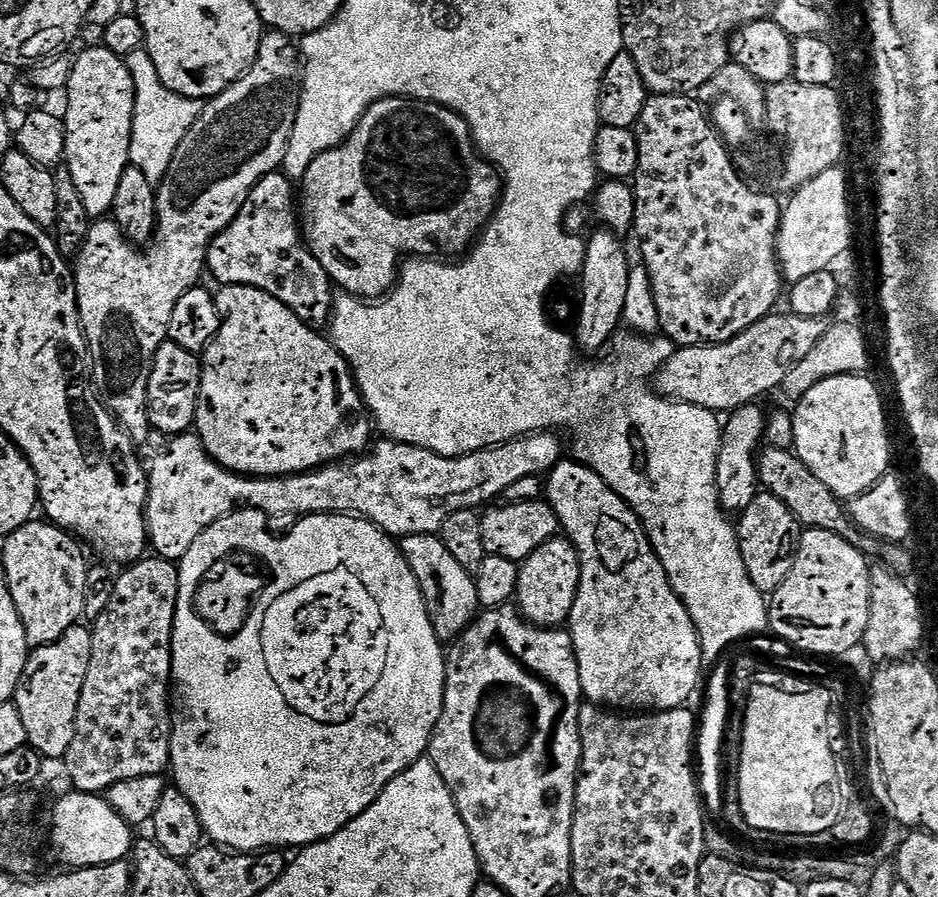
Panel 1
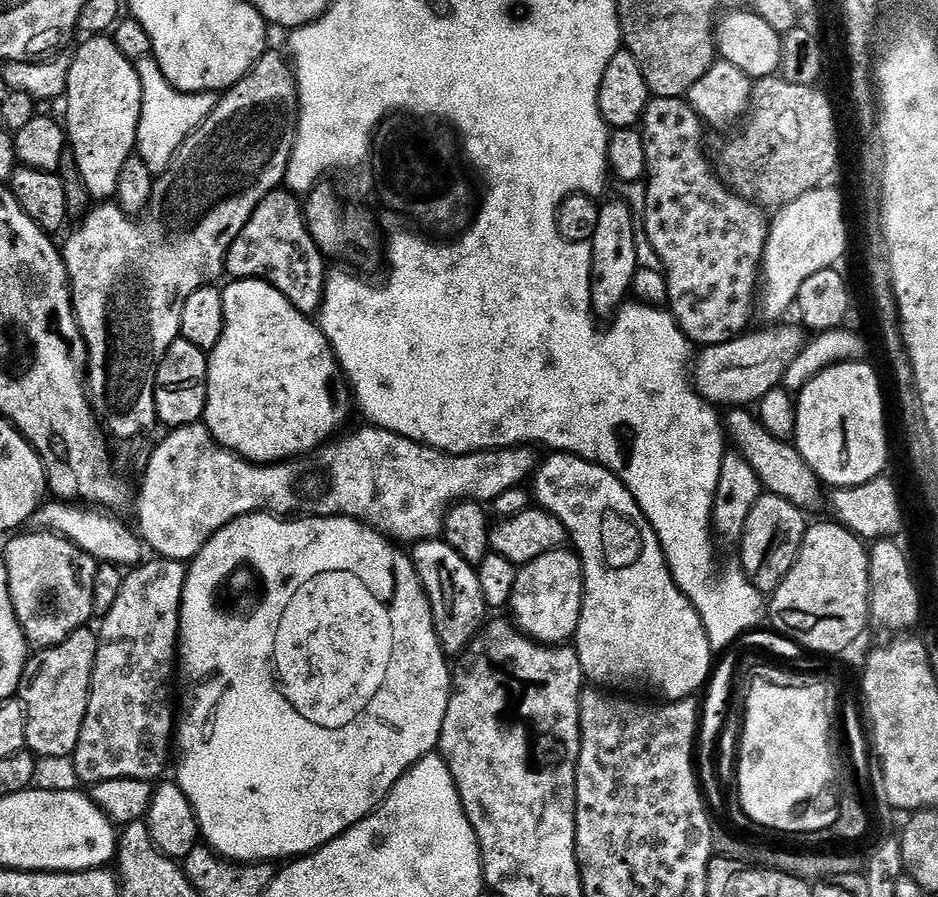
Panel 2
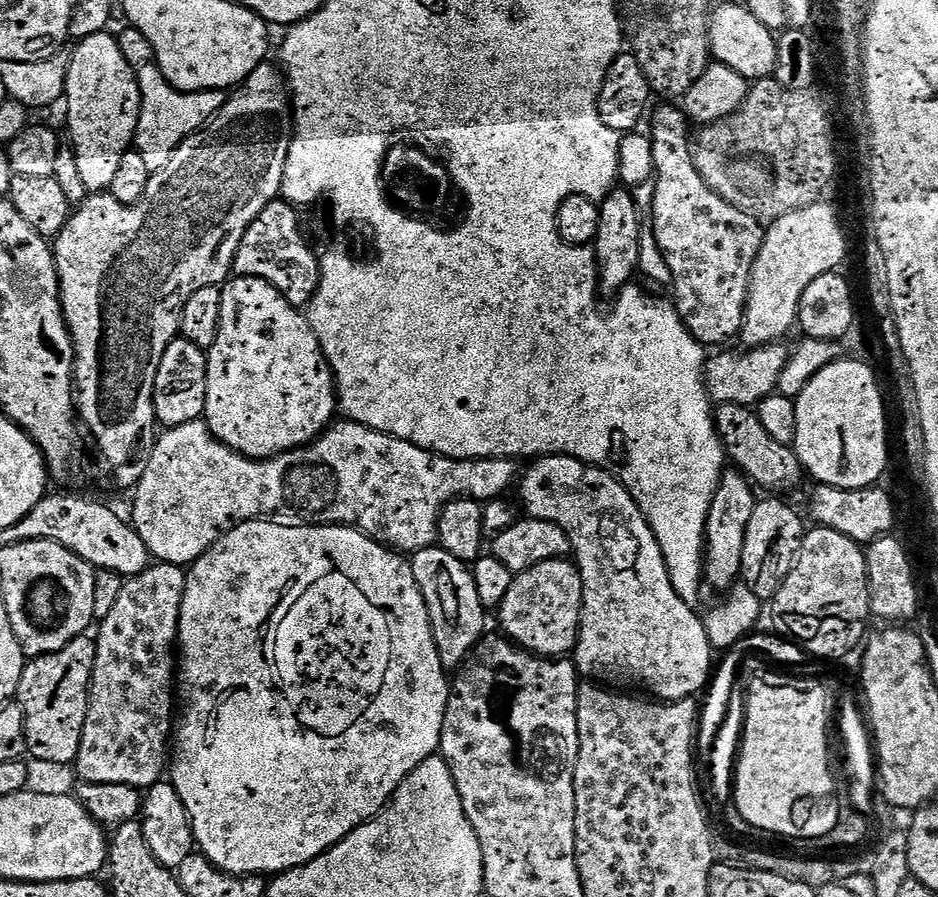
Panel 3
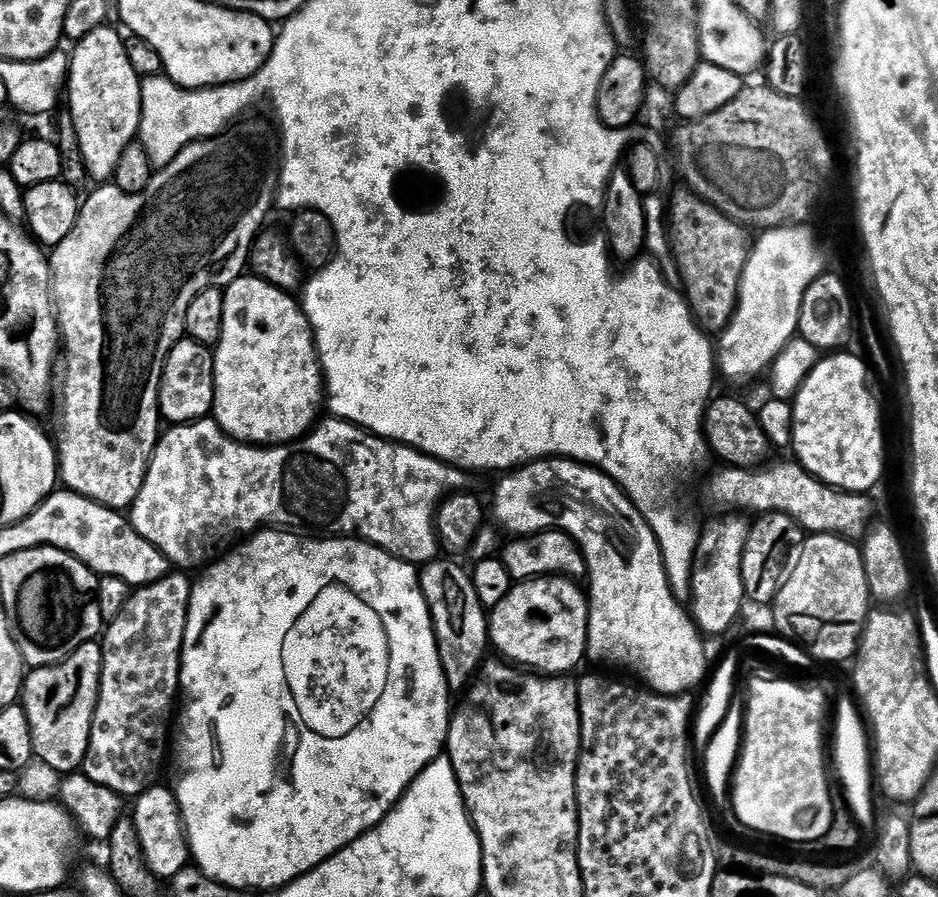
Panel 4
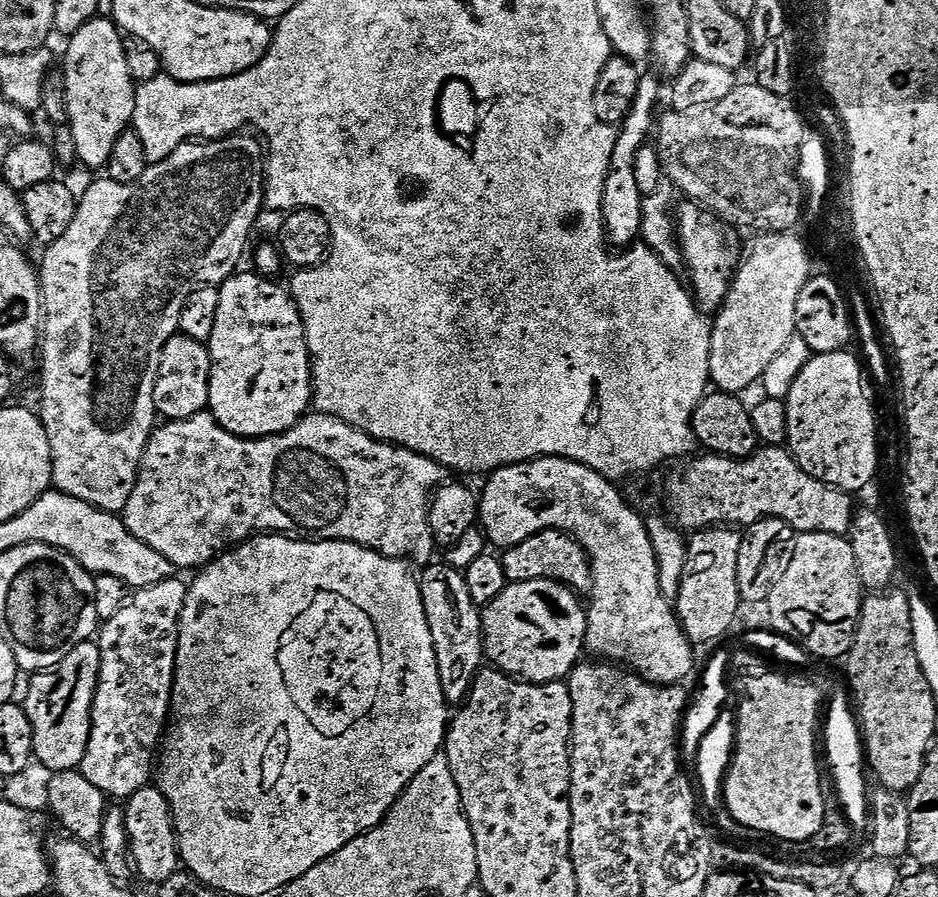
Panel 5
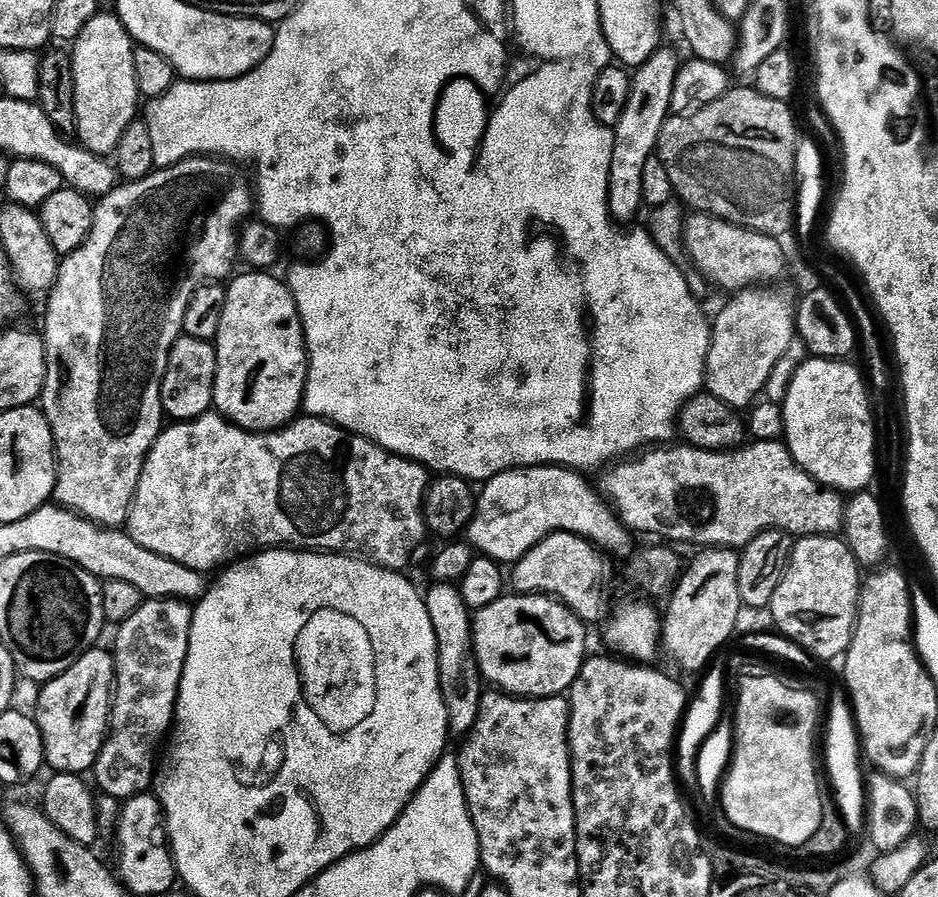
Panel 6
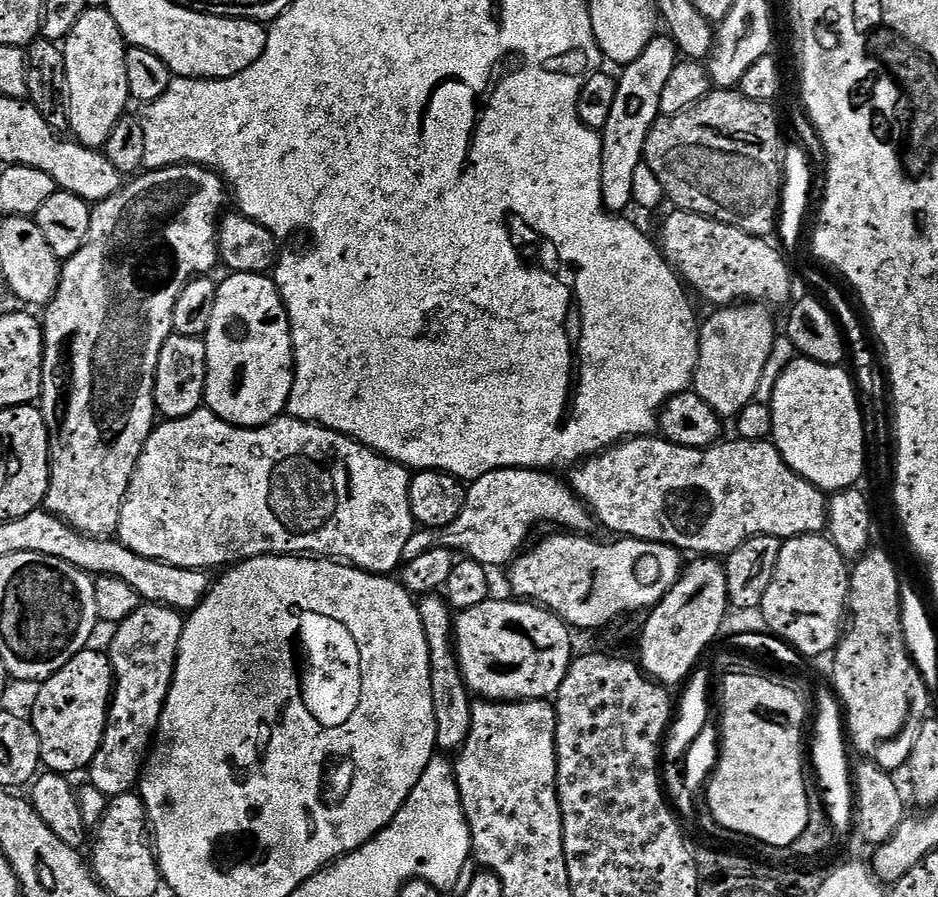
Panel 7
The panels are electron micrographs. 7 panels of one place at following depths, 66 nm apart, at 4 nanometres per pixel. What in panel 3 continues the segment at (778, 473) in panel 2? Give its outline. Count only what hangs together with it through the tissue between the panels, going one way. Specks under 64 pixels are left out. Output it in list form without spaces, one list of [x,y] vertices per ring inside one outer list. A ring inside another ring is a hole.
[[[722,404],[715,409],[714,419],[716,421],[716,432],[720,435],[720,441],[724,443],[724,451],[727,459],[732,460],[737,469],[743,472],[748,477],[749,481],[757,489],[773,488],[773,493],[780,494],[783,488],[796,488],[800,484],[800,479],[805,479],[806,473],[803,464],[796,457],[795,447],[776,442],[774,438],[766,432],[766,427],[762,426],[757,413],[746,404]]]

